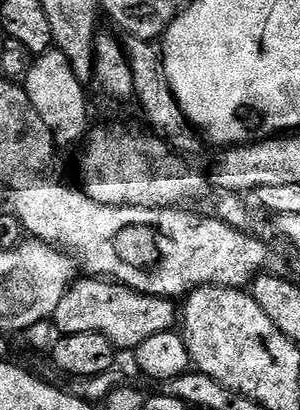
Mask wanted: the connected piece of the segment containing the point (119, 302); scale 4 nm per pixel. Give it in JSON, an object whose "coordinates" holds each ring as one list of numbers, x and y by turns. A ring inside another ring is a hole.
{"coordinates":[[79,278,68,288,65,296,61,298,61,302,57,302,53,325,55,324,56,333,65,336,96,332,105,338,109,338,109,342,114,344,116,349,128,348,128,350,134,350,141,346,141,342,145,342,145,338,153,338,153,334,170,332,176,327,177,308,176,305,174,308,171,304,174,303,170,299,132,292,130,288,125,288,122,284,108,282,103,278]]}

